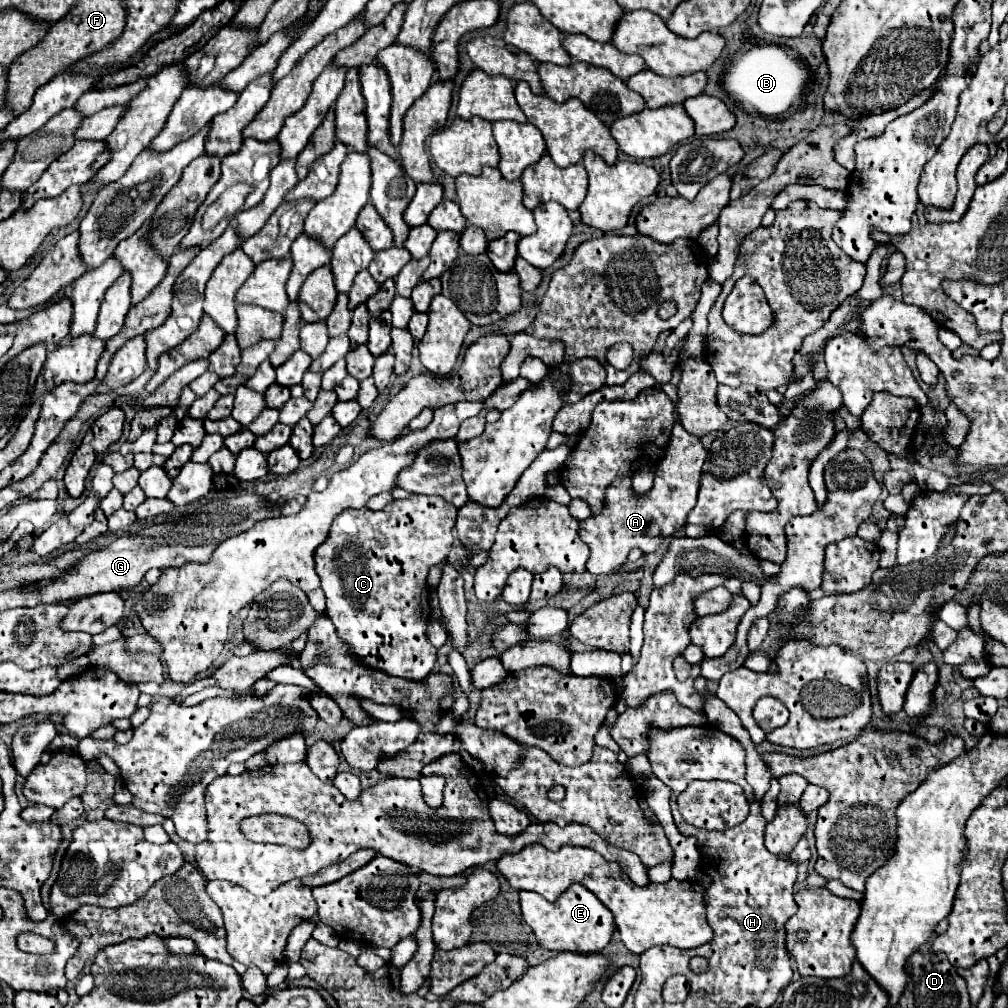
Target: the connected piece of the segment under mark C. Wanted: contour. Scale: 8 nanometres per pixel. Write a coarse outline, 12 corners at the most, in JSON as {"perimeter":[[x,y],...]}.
{"perimeter":[[344,509],[314,563],[364,665],[434,669],[426,577],[456,511]]}

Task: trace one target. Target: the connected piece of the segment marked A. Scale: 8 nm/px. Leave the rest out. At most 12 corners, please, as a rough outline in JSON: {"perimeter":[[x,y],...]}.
{"perimeter":[[676,417],[654,487],[630,477],[580,521],[588,571],[656,551],[696,505],[706,449]]}

